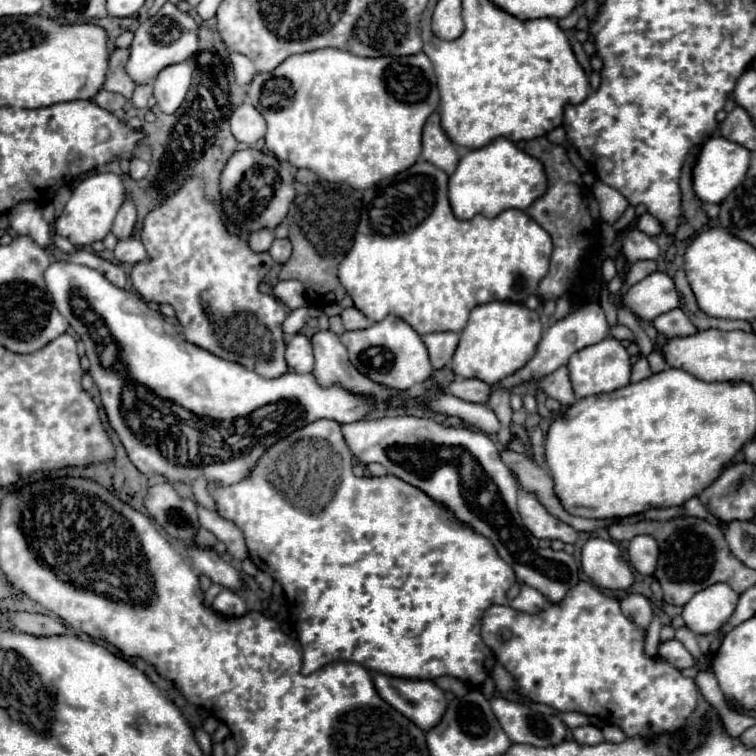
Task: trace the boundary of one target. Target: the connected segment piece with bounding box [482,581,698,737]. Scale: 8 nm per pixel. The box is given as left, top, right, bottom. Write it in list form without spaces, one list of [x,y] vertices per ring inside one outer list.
[[[584,581],[562,603],[548,603],[538,615],[520,613],[506,605],[492,605],[482,617],[482,639],[494,651],[496,661],[516,677],[520,693],[558,711],[596,715],[608,725],[618,725],[626,737],[680,731],[696,707],[698,691],[694,679],[684,677],[664,659],[646,657],[644,633],[622,615],[620,603]]]

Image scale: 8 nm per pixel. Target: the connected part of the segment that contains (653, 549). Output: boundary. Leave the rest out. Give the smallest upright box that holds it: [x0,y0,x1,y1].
[628,535,660,575]

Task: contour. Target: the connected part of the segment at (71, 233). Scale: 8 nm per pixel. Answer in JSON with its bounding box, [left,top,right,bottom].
[56,173,126,247]

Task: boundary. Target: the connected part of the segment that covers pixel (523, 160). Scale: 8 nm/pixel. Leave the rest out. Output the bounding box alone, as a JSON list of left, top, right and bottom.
[450,139,548,219]

